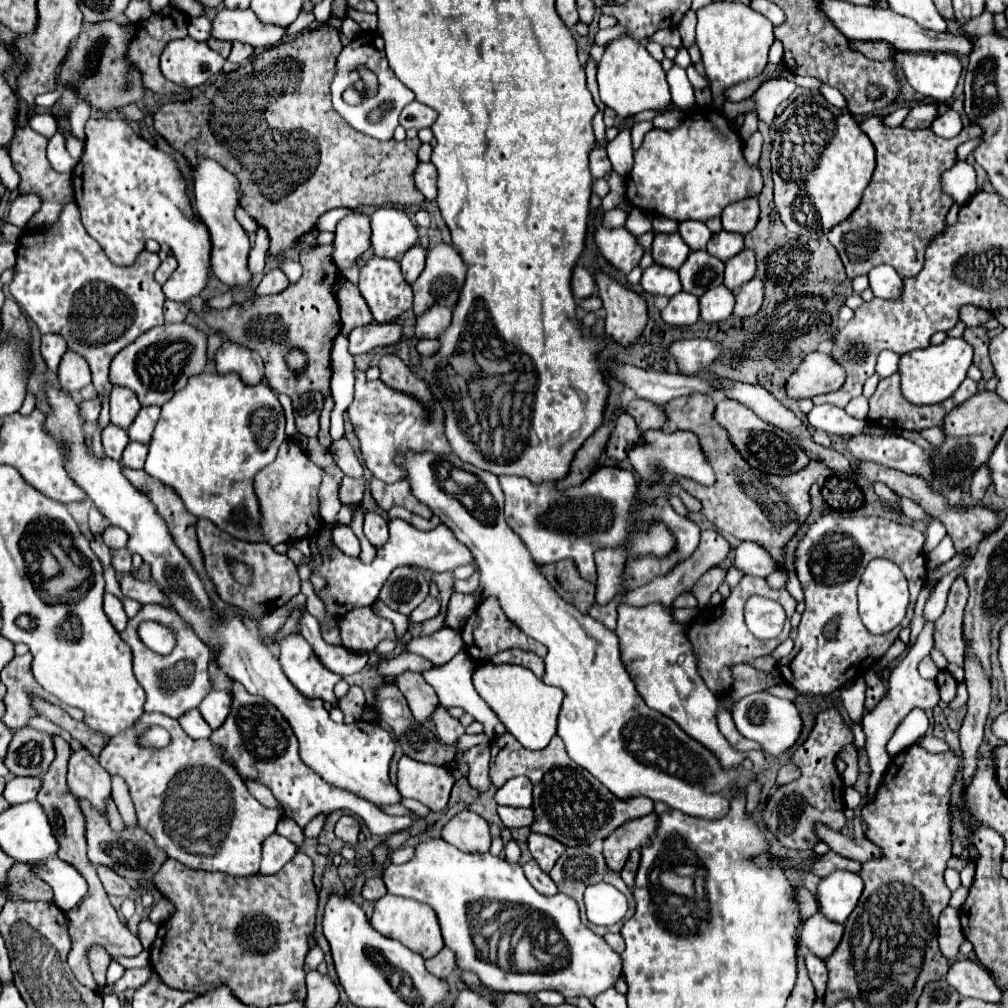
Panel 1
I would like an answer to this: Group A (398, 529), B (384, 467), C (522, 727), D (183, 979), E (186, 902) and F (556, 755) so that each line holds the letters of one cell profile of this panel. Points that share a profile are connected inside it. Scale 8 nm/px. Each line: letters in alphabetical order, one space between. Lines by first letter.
A
B
C
D E
F

